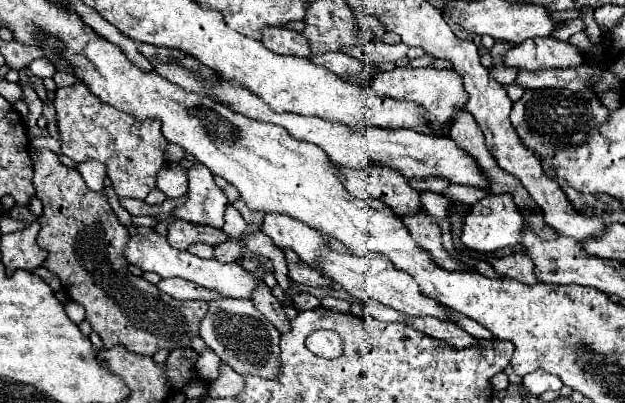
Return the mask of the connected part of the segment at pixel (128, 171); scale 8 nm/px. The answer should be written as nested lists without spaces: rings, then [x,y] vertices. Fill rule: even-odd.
[[[76,81],[64,89],[56,89],[54,107],[62,133],[62,153],[78,163],[86,159],[102,161],[118,197],[144,201],[146,195],[156,187],[156,173],[164,165],[162,151],[166,149],[168,141],[160,131],[160,121],[140,121],[130,113],[100,101],[82,81]]]

